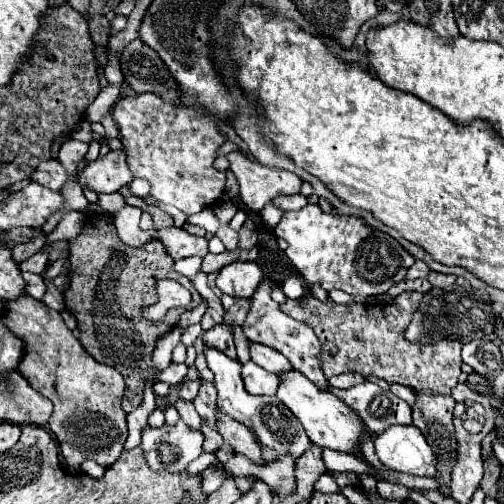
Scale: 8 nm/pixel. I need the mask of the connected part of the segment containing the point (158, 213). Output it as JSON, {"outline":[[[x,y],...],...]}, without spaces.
{"outline":[[[138,203],[138,207],[140,207],[142,211],[148,211],[148,213],[152,215],[152,219],[154,219],[154,227],[156,227],[156,229],[170,227],[170,225],[174,223],[172,217],[170,217],[168,213],[164,213],[162,209],[158,209],[158,207],[148,207],[148,205],[144,205],[144,203]]]}

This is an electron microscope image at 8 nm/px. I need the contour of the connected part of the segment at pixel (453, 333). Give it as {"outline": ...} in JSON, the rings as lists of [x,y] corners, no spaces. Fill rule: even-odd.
{"outline":[[[450,285],[446,289],[434,287],[428,293],[424,293],[410,325],[404,329],[404,339],[422,345],[438,343],[442,339],[468,343],[494,333],[494,323],[496,313],[492,309],[492,299],[486,291],[474,289],[470,285]]]}

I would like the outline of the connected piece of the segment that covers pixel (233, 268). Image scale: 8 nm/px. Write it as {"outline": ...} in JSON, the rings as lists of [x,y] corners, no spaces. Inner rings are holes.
{"outline":[[[236,261],[220,269],[216,287],[232,295],[236,299],[252,299],[258,285],[262,283],[262,271],[256,263],[246,263],[246,261]]]}

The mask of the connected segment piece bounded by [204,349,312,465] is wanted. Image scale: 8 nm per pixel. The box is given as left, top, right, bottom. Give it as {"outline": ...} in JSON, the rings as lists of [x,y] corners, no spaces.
{"outline":[[[204,349],[204,355],[206,355],[210,371],[216,377],[214,385],[218,391],[218,411],[240,421],[256,435],[256,441],[262,447],[262,465],[268,465],[270,461],[276,461],[282,455],[292,455],[296,461],[304,453],[304,449],[312,445],[300,421],[296,421],[296,417],[292,417],[292,413],[288,413],[288,409],[284,409],[284,405],[280,405],[278,399],[270,401],[268,397],[252,397],[244,389],[242,377],[240,377],[240,369],[242,369],[240,361],[232,361],[224,357],[218,349]]]}

